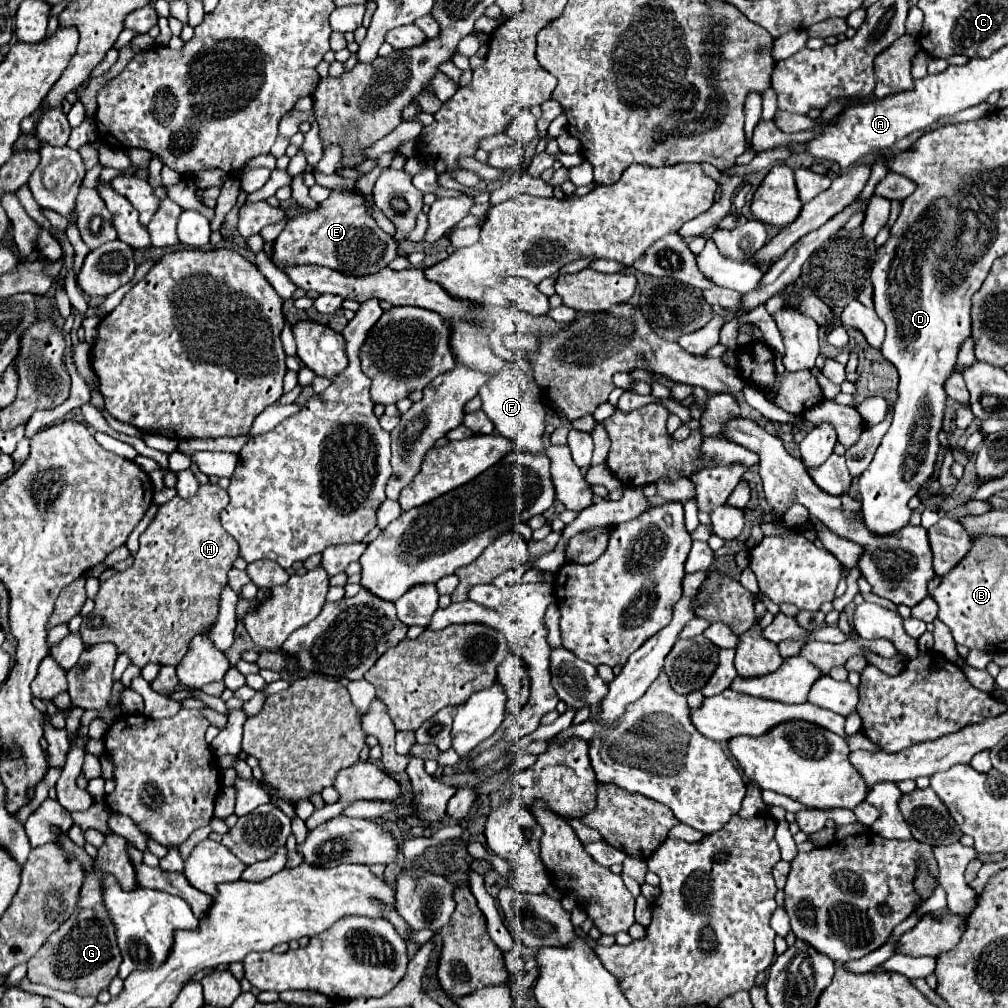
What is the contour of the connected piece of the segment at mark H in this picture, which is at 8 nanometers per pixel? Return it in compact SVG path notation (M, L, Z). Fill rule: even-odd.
M201 484L195 496L175 496L167 504L159 506L155 520L139 538L139 550L133 556L133 566L101 582L99 594L95 598L95 608L83 618L81 624L83 644L93 646L111 642L117 646L119 654L127 654L139 668L145 668L145 664L149 662L155 662L159 666L179 666L189 650L193 636L197 632L209 636L219 614L221 590L227 586L227 572L239 558L239 546L235 538L223 530L219 520L219 514L227 506L227 502L227 490L223 490L219 484Z

